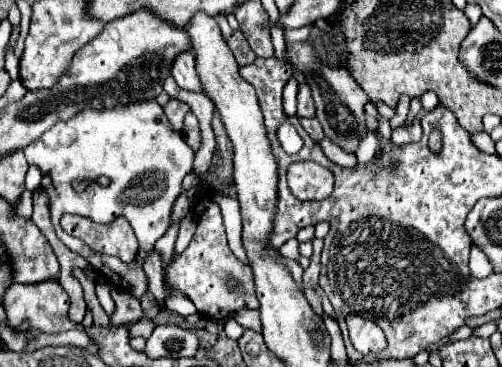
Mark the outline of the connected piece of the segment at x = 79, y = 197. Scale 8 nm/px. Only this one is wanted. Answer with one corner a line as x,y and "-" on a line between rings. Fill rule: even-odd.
156,101
120,103
110,109
86,107
66,123
58,121
38,141
30,143
24,155
30,165
42,171
42,189
50,197
50,215
58,239
100,271
100,275
104,275
102,281
124,287
134,297
142,297
148,291
144,259
154,251
154,243
168,231
172,205
180,197
182,179
192,171
194,163
194,153
186,147
182,133
172,129
162,107
-
100,175
110,179
108,187
92,183
82,193
72,189
74,179
96,179
-
64,213
82,215
94,223
112,223
124,217
132,225
139,244
134,262
122,263
120,259
92,251
80,239
72,239
60,227
60,217

